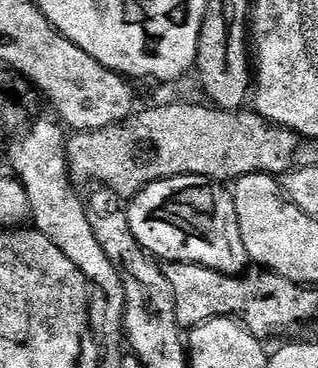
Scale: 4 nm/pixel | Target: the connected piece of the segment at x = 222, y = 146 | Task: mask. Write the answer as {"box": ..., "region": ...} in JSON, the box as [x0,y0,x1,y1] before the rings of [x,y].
{"box":[66,104,301,198],"region":[[[167,104],[164,108],[147,108],[134,118],[128,118],[122,124],[114,124],[105,130],[74,133],[66,141],[67,163],[71,167],[72,180],[108,184],[117,195],[130,198],[153,182],[172,180],[175,176],[202,178],[212,182],[234,182],[249,174],[264,172],[267,176],[279,178],[283,173],[292,171],[294,164],[291,163],[299,156],[301,140],[291,129],[276,126],[262,115],[254,116],[248,110],[206,107],[202,108],[199,104]]]}

